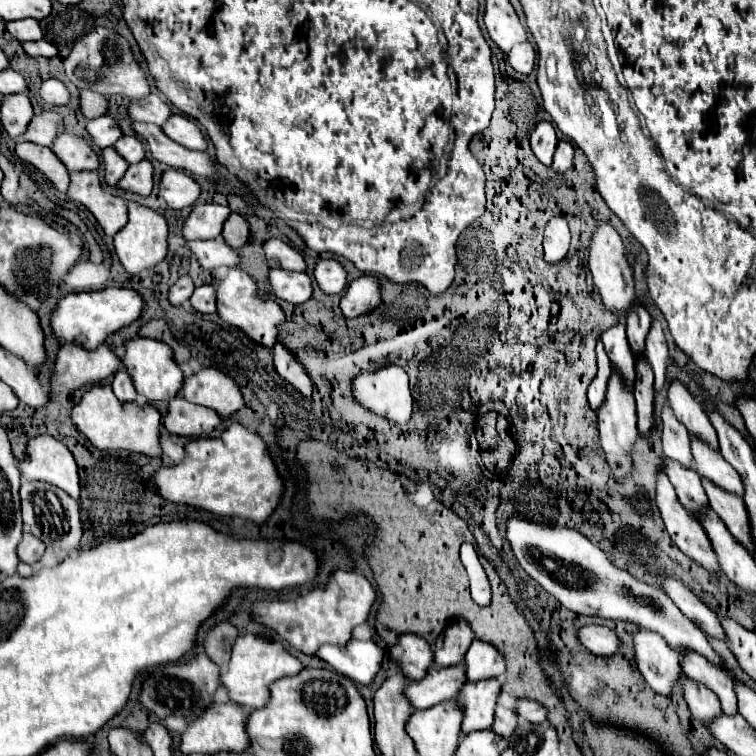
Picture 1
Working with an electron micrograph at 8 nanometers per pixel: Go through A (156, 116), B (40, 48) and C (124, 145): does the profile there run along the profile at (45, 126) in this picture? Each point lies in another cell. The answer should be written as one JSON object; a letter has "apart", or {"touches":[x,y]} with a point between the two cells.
{"A":"apart","B":"apart","C":"apart"}

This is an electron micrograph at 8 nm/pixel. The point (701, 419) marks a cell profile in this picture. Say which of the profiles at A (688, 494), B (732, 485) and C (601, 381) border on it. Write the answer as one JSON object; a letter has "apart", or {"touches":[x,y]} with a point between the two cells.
{"A":"apart","B":{"touches":[705,443]},"C":"apart"}

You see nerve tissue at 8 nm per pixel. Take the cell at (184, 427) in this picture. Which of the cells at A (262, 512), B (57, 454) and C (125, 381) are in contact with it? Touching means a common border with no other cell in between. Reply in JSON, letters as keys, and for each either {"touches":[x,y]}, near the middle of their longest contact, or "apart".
{"A":{"touches":[198,437]},"B":"apart","C":"apart"}

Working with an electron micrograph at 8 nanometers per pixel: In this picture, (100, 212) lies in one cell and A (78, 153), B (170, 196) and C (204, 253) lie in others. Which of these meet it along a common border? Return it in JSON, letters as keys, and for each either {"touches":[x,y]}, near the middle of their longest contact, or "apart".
{"A":{"touches":[83,170]},"B":"apart","C":"apart"}

